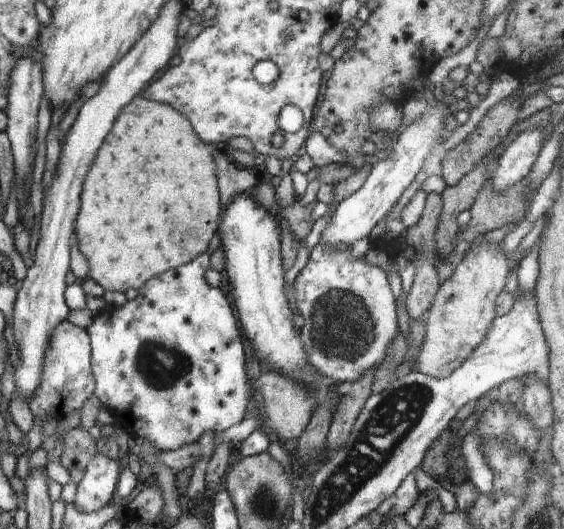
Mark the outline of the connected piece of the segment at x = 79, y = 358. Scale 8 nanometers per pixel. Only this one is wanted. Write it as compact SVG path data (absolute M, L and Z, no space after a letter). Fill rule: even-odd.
M66 322L56 326L44 356L42 378L36 395L27 401L33 417L41 422L43 434L42 448L47 452L48 462L58 462L64 446L66 432L58 435L62 420L81 412L84 402L95 394L94 374L92 374L91 337L87 329Z

